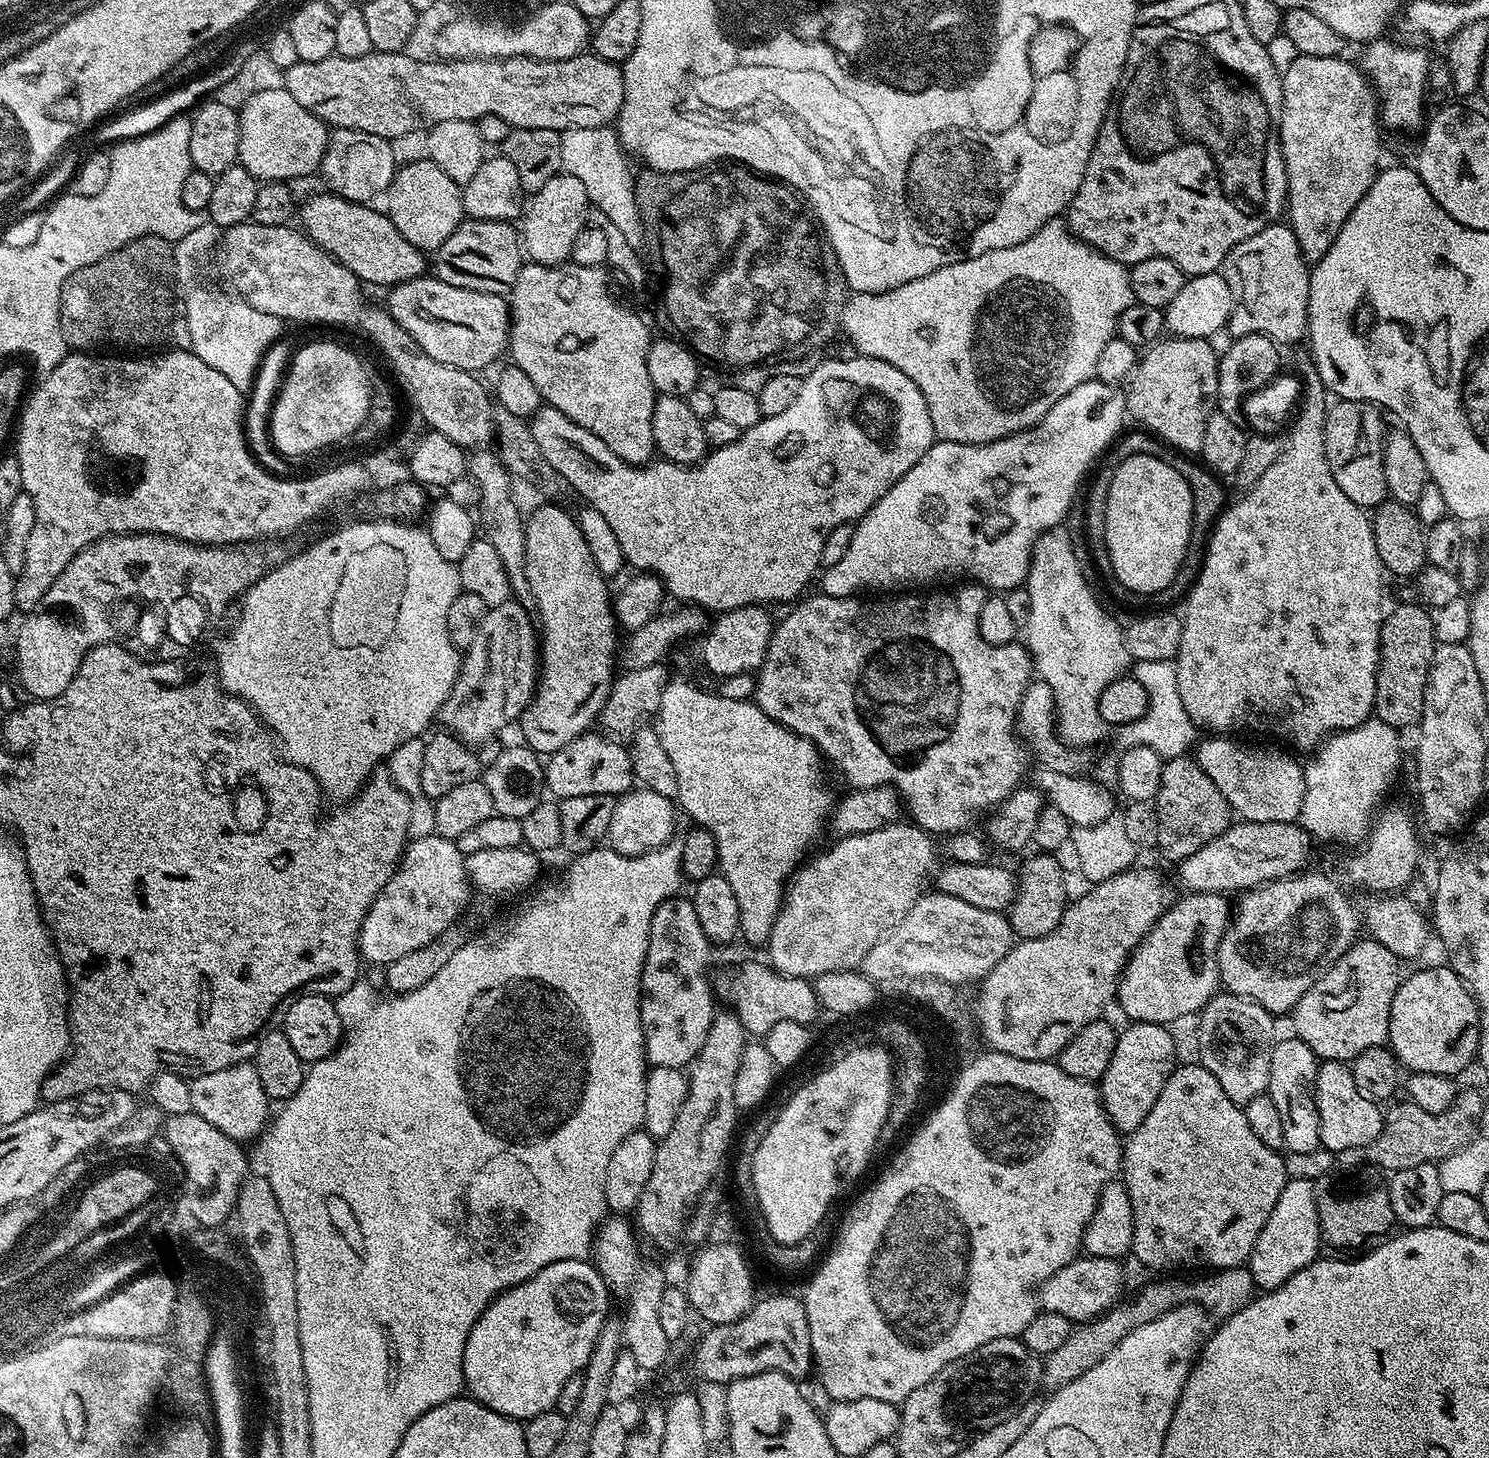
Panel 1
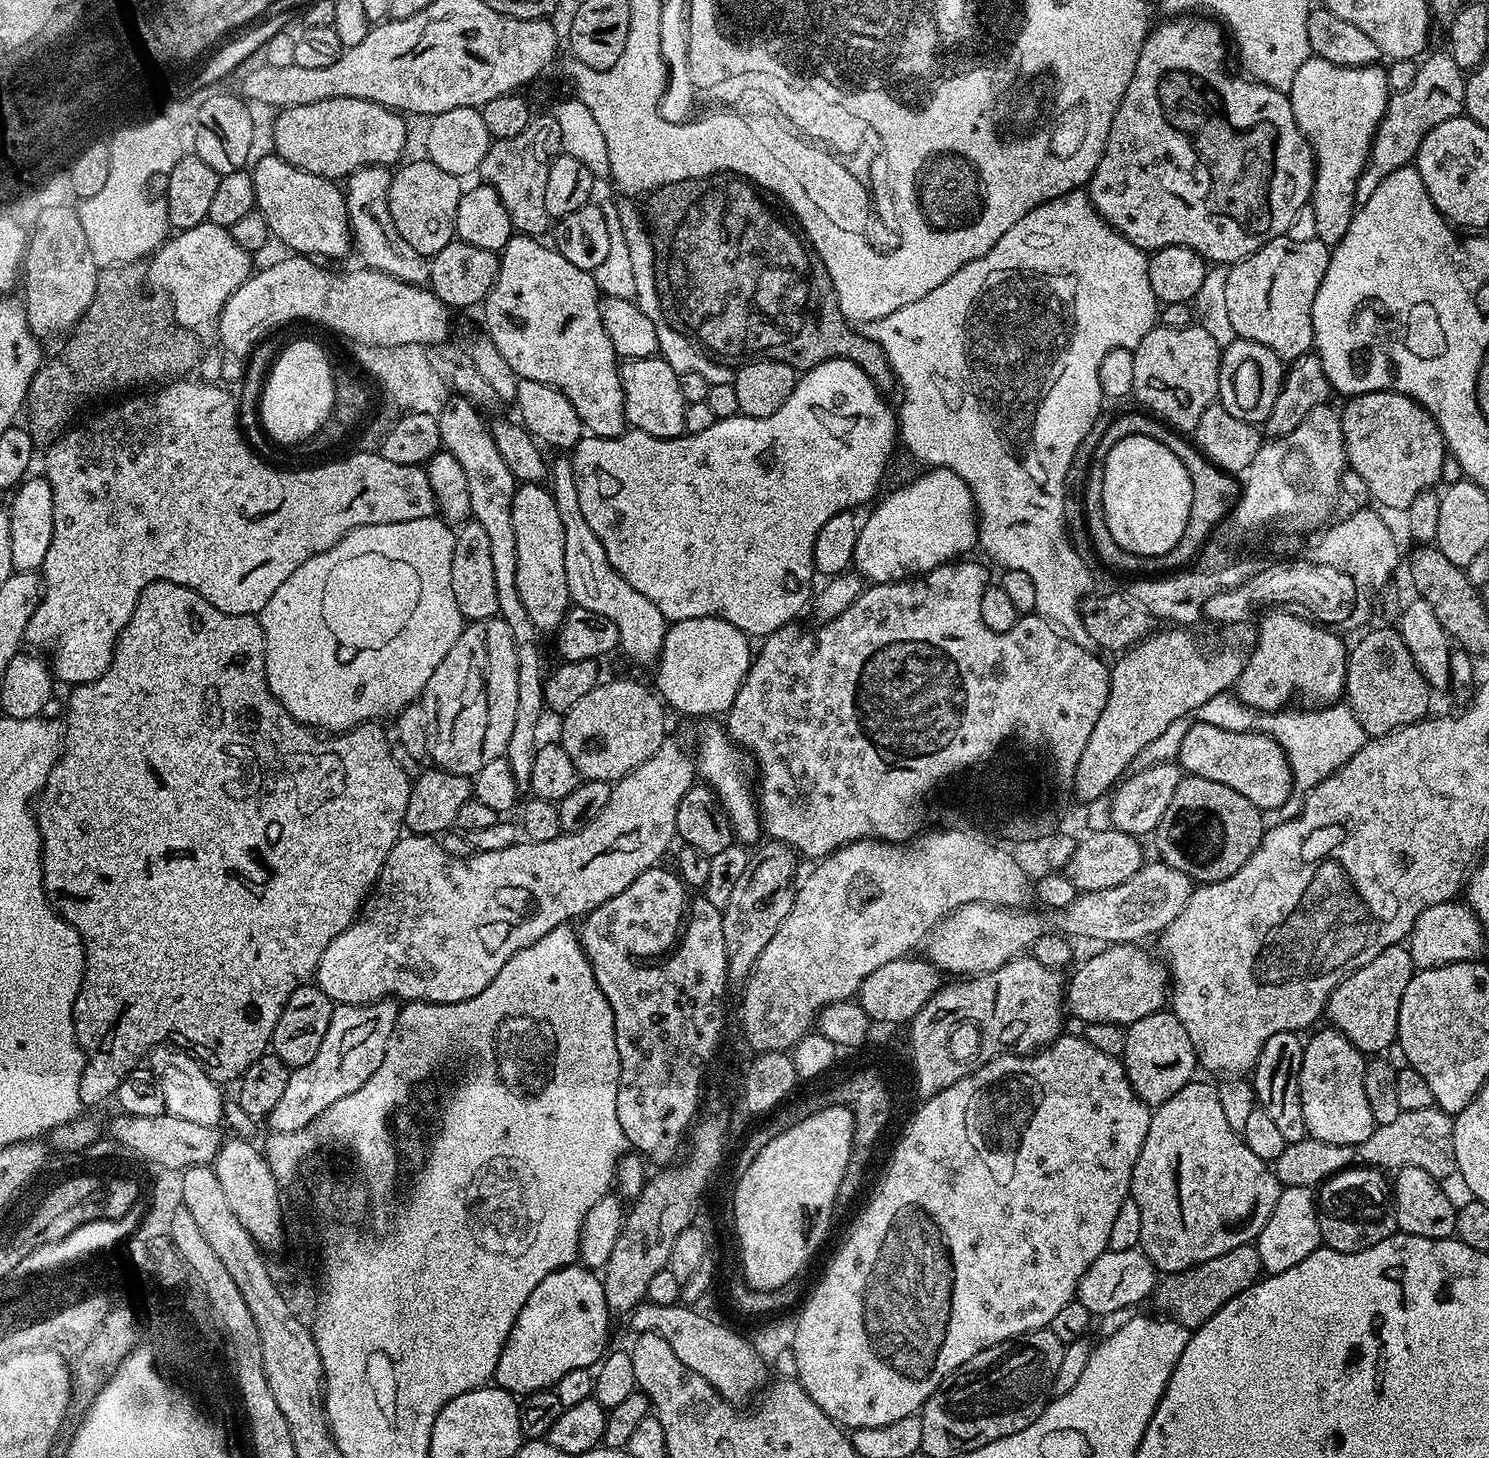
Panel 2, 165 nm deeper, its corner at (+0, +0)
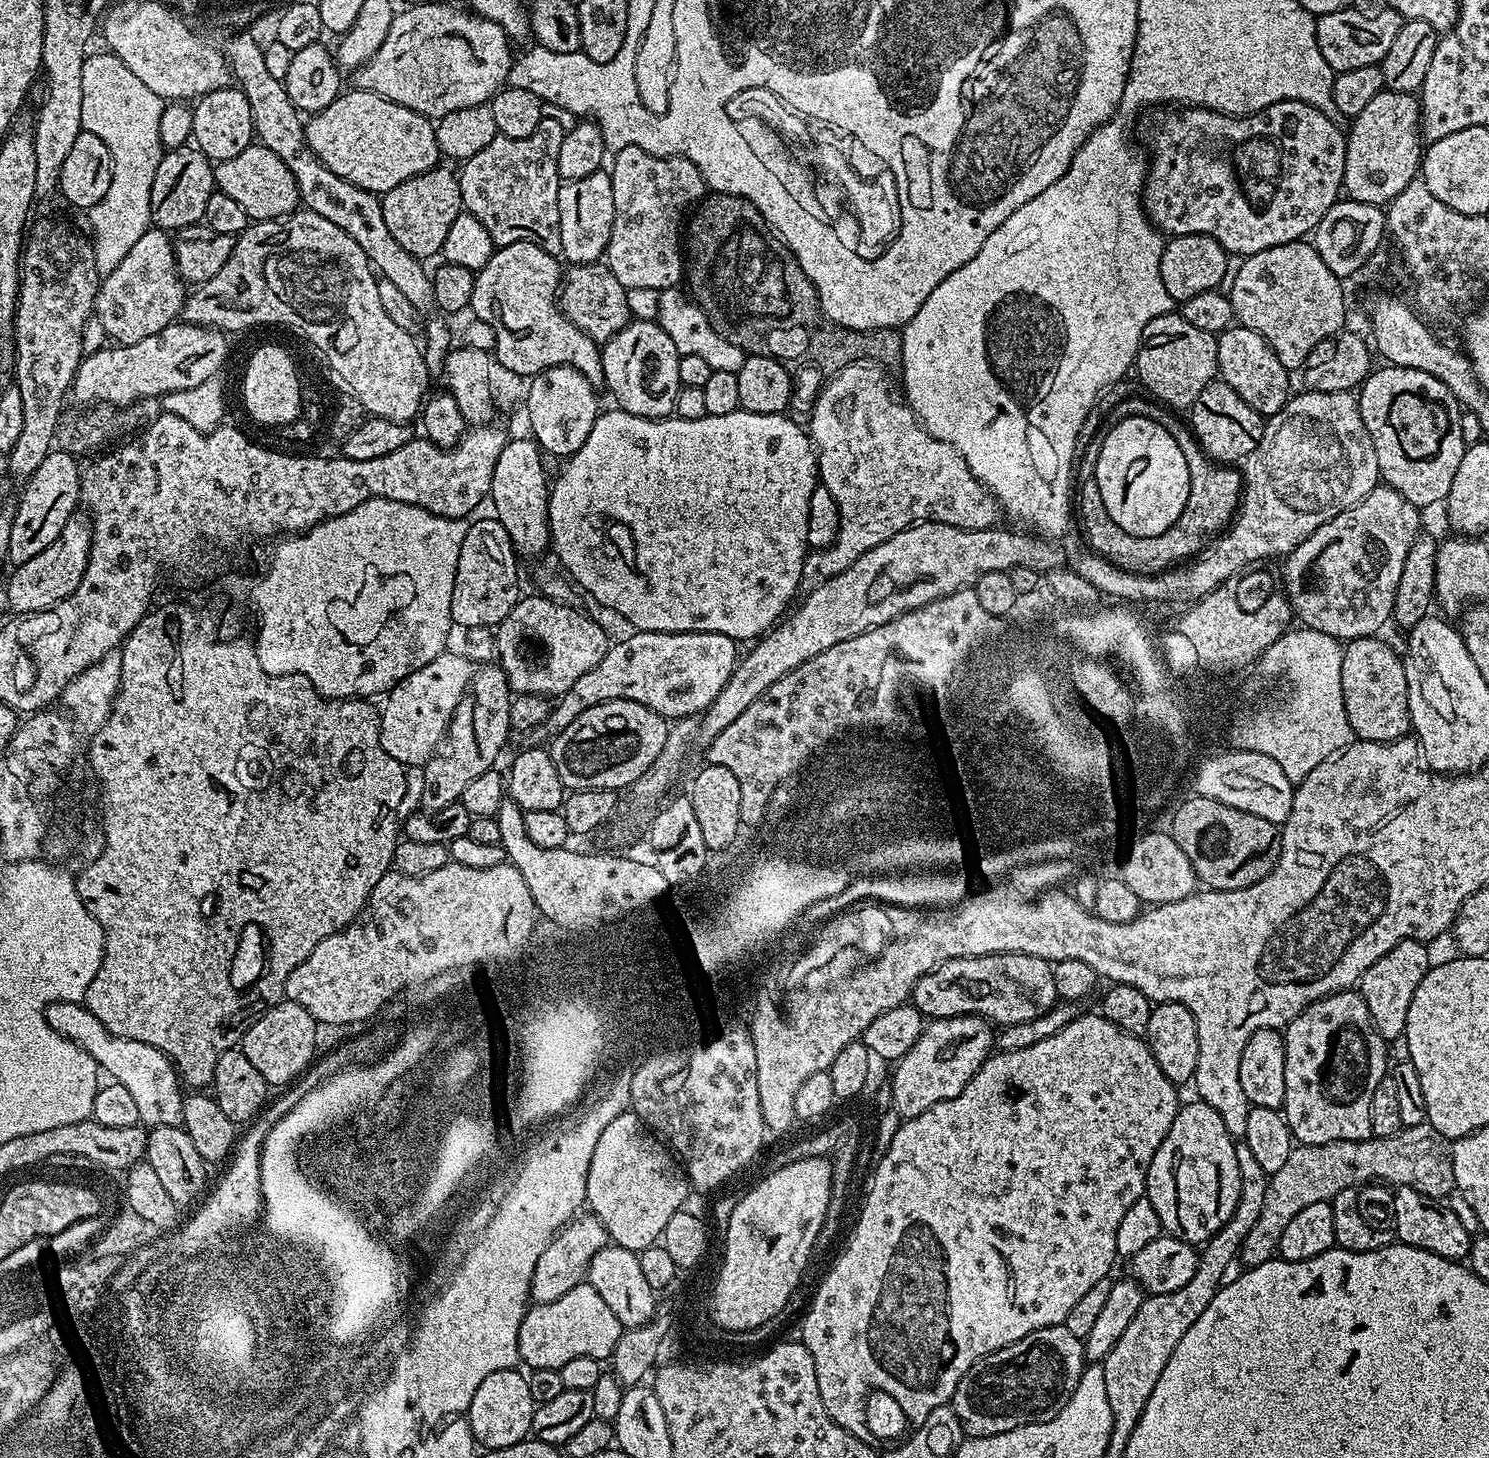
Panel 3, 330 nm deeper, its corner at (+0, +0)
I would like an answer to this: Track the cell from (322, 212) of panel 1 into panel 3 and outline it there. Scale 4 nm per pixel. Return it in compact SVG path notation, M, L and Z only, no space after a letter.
M254 142L238 158L221 160L215 165L216 186L219 191L230 194L234 202L246 210L249 221L278 220L282 216L291 216L300 204L298 186L294 182L294 174L286 170L286 162L274 154L274 150Z

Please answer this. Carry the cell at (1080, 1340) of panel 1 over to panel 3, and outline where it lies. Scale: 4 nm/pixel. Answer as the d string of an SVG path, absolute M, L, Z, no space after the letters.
M1425 1122L1403 1127L1395 1136L1374 1136L1367 1140L1339 1140L1325 1144L1300 1144L1293 1147L1282 1170L1271 1173L1266 1186L1262 1214L1254 1222L1254 1230L1246 1234L1240 1247L1239 1263L1253 1268L1277 1255L1282 1230L1298 1210L1314 1206L1314 1202L1330 1202L1342 1190L1383 1182L1388 1186L1407 1186L1435 1200L1444 1200L1456 1191L1454 1162L1449 1141Z

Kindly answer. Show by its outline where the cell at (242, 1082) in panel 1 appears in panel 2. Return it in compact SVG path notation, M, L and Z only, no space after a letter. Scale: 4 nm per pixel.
M157 1046L146 1057L147 1067L152 1069L158 1086L162 1088L162 1102L164 1111L169 1116L186 1118L186 1122L199 1122L201 1126L217 1127L224 1116L224 1096L220 1093L221 1085L208 1075L205 1065L195 1055L181 1050L176 1046Z

